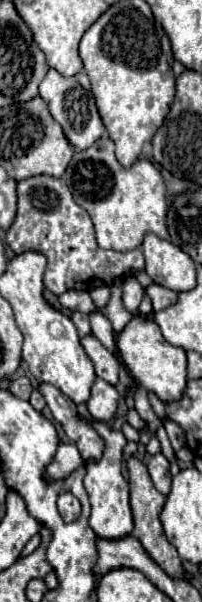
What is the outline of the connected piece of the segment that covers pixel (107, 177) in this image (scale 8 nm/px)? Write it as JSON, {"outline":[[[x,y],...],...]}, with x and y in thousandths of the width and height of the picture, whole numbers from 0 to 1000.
{"outline":[[[535,228],[485,231],[485,238],[465,238],[465,244],[426,251],[376,251],[307,297],[337,304],[356,331],[436,350],[475,377],[485,407],[505,414],[604,420],[683,414],[723,387],[762,387],[792,397],[832,397],[832,337],[792,284],[723,264],[683,264],[644,281],[614,281],[584,271],[564,257],[564,241]]]}

